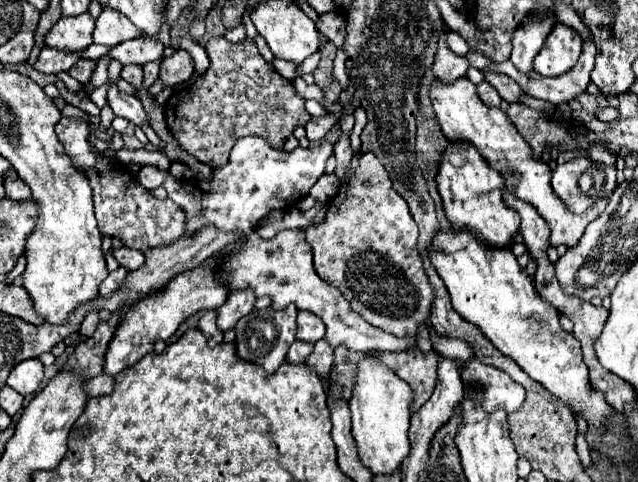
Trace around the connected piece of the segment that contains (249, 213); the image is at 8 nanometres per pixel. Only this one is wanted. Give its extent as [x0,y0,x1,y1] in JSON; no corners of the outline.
[164,136,334,236]

